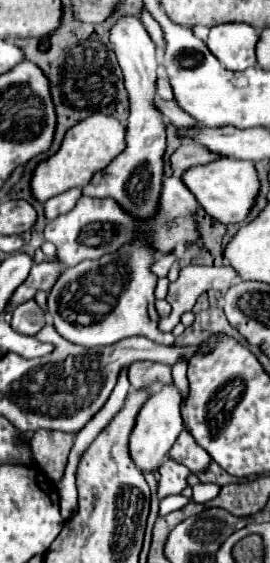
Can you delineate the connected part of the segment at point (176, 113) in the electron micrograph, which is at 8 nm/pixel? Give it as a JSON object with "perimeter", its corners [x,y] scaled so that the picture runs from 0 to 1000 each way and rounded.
{"perimeter":[[[581,174],[574,185],[581,185],[589,199],[596,199],[596,202],[604,202],[641,224],[722,224],[722,220],[730,220],[707,206],[693,206],[685,199],[670,199],[670,192],[656,192],[648,181],[626,181],[626,178],[596,178],[596,174]]]}

